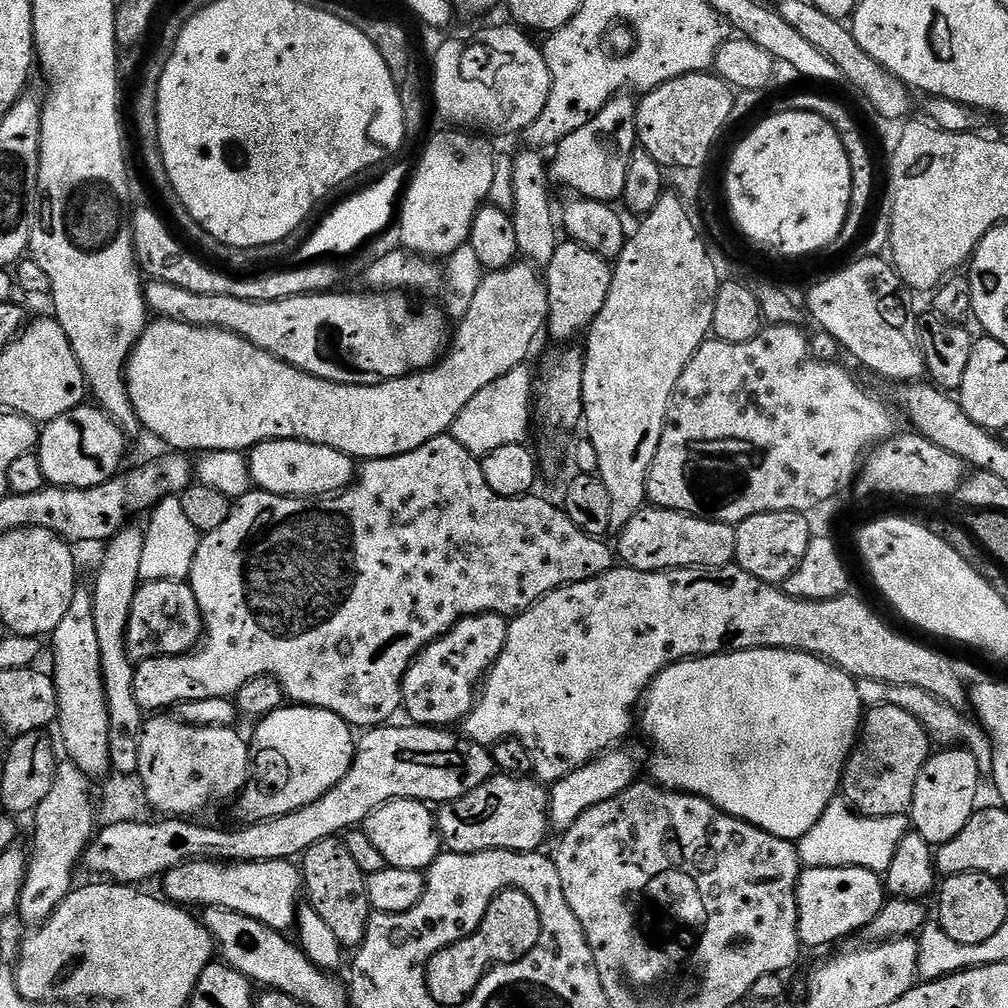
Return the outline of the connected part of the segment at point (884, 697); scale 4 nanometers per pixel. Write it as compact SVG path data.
M861 680L858 683L858 694L861 705L875 706L877 704L893 704L918 718L920 725L926 730L929 741L936 746L955 746L963 748L970 754L974 754L974 762L978 762L978 770L981 777L992 778L997 775L998 765L994 762L996 749L992 746L992 737L975 719L960 716L964 715L959 708L951 708L949 704L944 704L934 694L930 694L921 688L911 688L910 686L894 686L893 684L883 684L873 680Z

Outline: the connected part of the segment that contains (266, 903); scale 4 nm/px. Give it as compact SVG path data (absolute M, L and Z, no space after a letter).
M194 860L165 872L162 876L165 892L163 895L173 904L181 906L200 904L201 909L234 910L238 914L246 914L246 918L254 918L271 928L288 930L296 923L298 905L302 900L302 872L297 865L296 868L294 865L292 860L271 860L270 862L250 862L249 864L229 864L219 860Z

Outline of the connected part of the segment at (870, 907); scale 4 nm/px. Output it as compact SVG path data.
M804 868L798 878L796 901L798 902L798 934L805 949L824 948L835 940L844 940L847 936L863 933L864 927L884 908L886 884L881 873L871 868Z

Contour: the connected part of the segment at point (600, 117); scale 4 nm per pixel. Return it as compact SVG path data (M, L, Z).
M631 95L616 96L596 117L582 130L574 130L565 140L555 145L556 157L550 160L550 176L553 181L565 184L578 196L591 200L616 202L623 197L626 186L626 170L630 166L630 158L638 150L636 139L636 105Z

